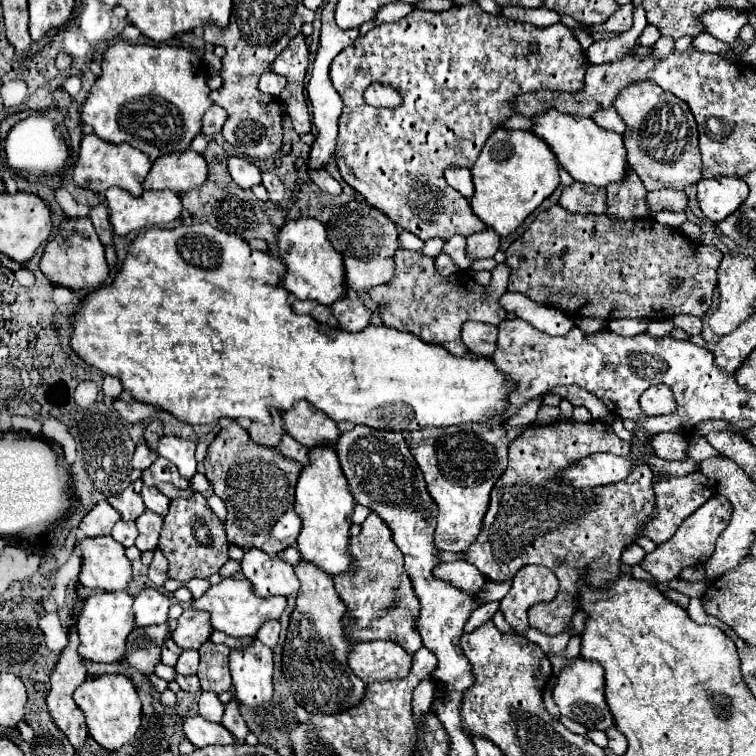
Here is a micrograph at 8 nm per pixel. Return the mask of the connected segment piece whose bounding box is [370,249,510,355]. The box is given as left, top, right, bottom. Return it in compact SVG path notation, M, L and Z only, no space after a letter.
M396 251L396 273L390 283L370 289L370 295L376 303L388 303L388 307L380 313L382 323L386 327L394 327L398 331L408 331L418 335L426 343L440 345L454 355L466 355L468 347L462 343L460 329L466 321L484 321L498 325L506 311L500 307L500 297L508 289L508 267L506 263L498 265L492 271L490 285L478 285L468 273L444 277L438 273L434 265L434 257L426 257L418 251Z

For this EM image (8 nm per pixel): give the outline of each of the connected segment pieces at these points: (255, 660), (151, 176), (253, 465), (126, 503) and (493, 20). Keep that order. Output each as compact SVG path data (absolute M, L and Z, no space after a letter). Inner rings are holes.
M258 639L250 647L232 649L232 653L230 653L230 673L232 673L232 685L234 685L234 691L236 691L236 699L240 703L244 703L246 707L258 707L258 705L272 701L272 695L274 695L272 649L264 647Z
M188 149L182 153L172 153L156 159L154 167L150 169L144 181L144 189L154 191L170 189L182 193L192 187L200 187L202 183L206 183L206 177L208 177L206 159L200 153Z
M236 421L228 423L208 447L204 473L214 487L214 493L226 503L228 541L242 549L262 549L268 555L278 555L286 547L296 547L300 519L294 511L294 489L302 465L276 449L252 443L248 431Z
M132 487L124 489L120 495L112 495L108 503L122 515L122 519L128 519L128 521L136 521L146 511L144 501Z
M478 3L454 5L442 13L416 9L394 23L380 23L354 45L346 47L330 65L332 85L344 101L336 147L340 175L372 207L422 241L432 237L448 241L456 233L472 235L484 231L486 227L472 215L470 203L446 183L442 177L444 171L448 167L472 167L488 135L516 113L514 99L518 95L536 91L580 91L580 87L584 87L586 69L588 63L582 45L564 23L536 29L528 23L510 21L504 15L484 13ZM532 41L538 43L536 53L528 53ZM372 83L394 87L402 97L402 105L394 109L368 105L364 91Z

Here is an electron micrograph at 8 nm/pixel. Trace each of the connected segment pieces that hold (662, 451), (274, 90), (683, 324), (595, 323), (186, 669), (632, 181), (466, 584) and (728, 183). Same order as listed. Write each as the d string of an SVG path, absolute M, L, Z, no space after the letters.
M660 433L652 437L652 447L658 457L670 459L670 461L680 461L686 459L686 437L678 433Z
M266 69L264 73L262 73L262 77L260 77L260 85L258 85L258 89L262 91L262 93L270 93L270 95L280 95L280 91L282 91L282 87L286 85L288 81L282 77L282 75L276 75L274 71L270 71L270 69Z
M676 315L676 317L672 317L672 323L674 323L676 327L680 327L680 329L684 329L690 337L694 337L694 335L696 335L696 333L694 333L694 329L696 329L696 331L700 331L700 329L698 329L700 319L694 319L694 315Z
M576 319L576 325L586 333L594 333L594 331L602 331L608 323L604 323L602 319Z
M186 649L182 651L178 663L176 663L176 671L180 675L194 675L198 669L198 651L196 649Z
M630 169L624 183L606 187L606 215L610 219L642 219L648 217L646 189L640 177Z
M454 561L454 563L442 563L436 571L436 577L450 581L452 585L456 585L458 589L476 595L482 585L486 583L484 575L480 575L480 571L476 571L476 567L472 567L472 563L468 561Z
M714 177L698 181L698 205L706 219L720 223L748 197L748 185L740 177Z

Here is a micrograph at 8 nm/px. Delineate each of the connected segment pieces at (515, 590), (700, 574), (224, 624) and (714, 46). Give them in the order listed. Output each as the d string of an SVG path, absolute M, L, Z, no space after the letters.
M540 565L522 567L512 581L512 589L500 601L500 611L504 619L516 631L528 629L528 607L536 603L548 603L556 597L558 583L556 575Z
M684 567L684 571L680 571L680 579L688 582L695 582L705 578L704 569L699 567Z
M222 579L218 585L212 585L200 599L194 601L194 609L208 611L212 619L212 627L216 631L222 631L230 637L246 637L246 635L256 635L256 631L266 623L268 619L280 621L284 609L286 609L286 597L256 597L252 591L252 583L246 579L236 581L236 579Z
M700 33L698 37L694 37L692 47L696 51L700 51L700 53L724 53L724 51L728 51L728 45L722 43L722 41L718 41L710 33Z

